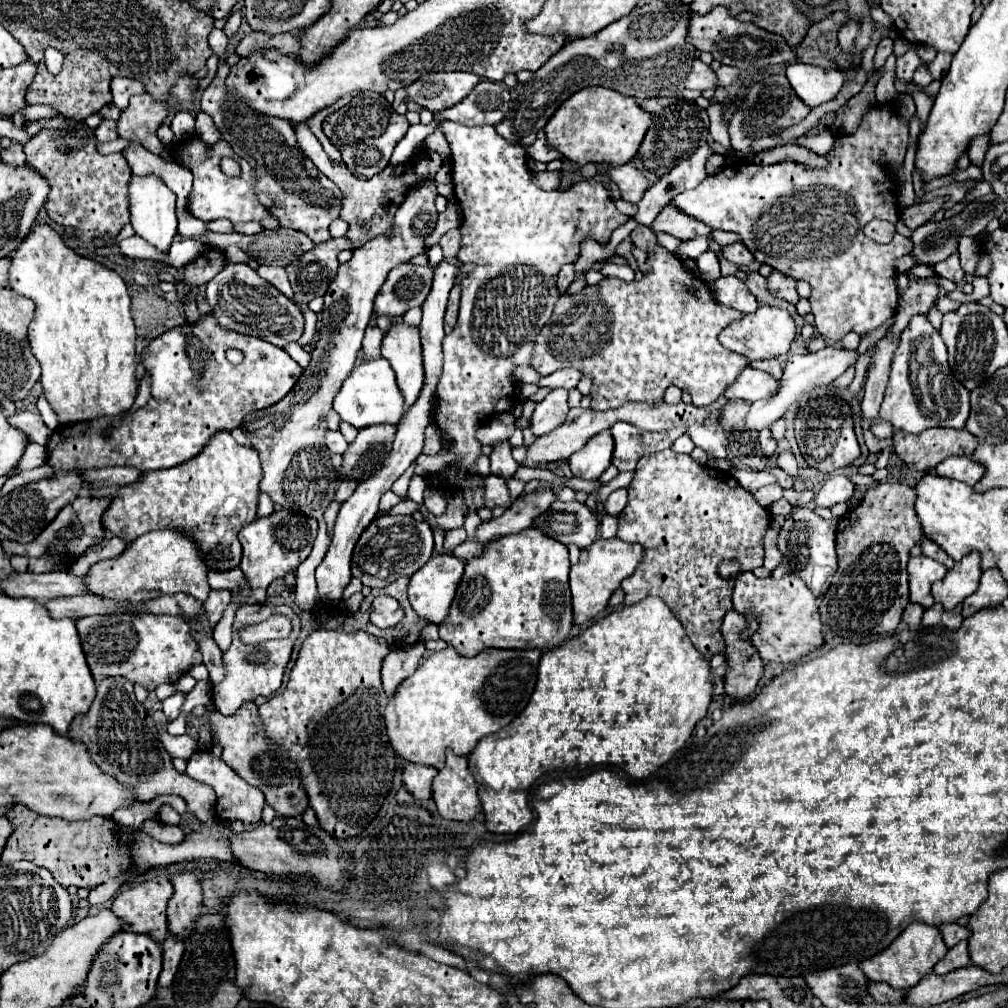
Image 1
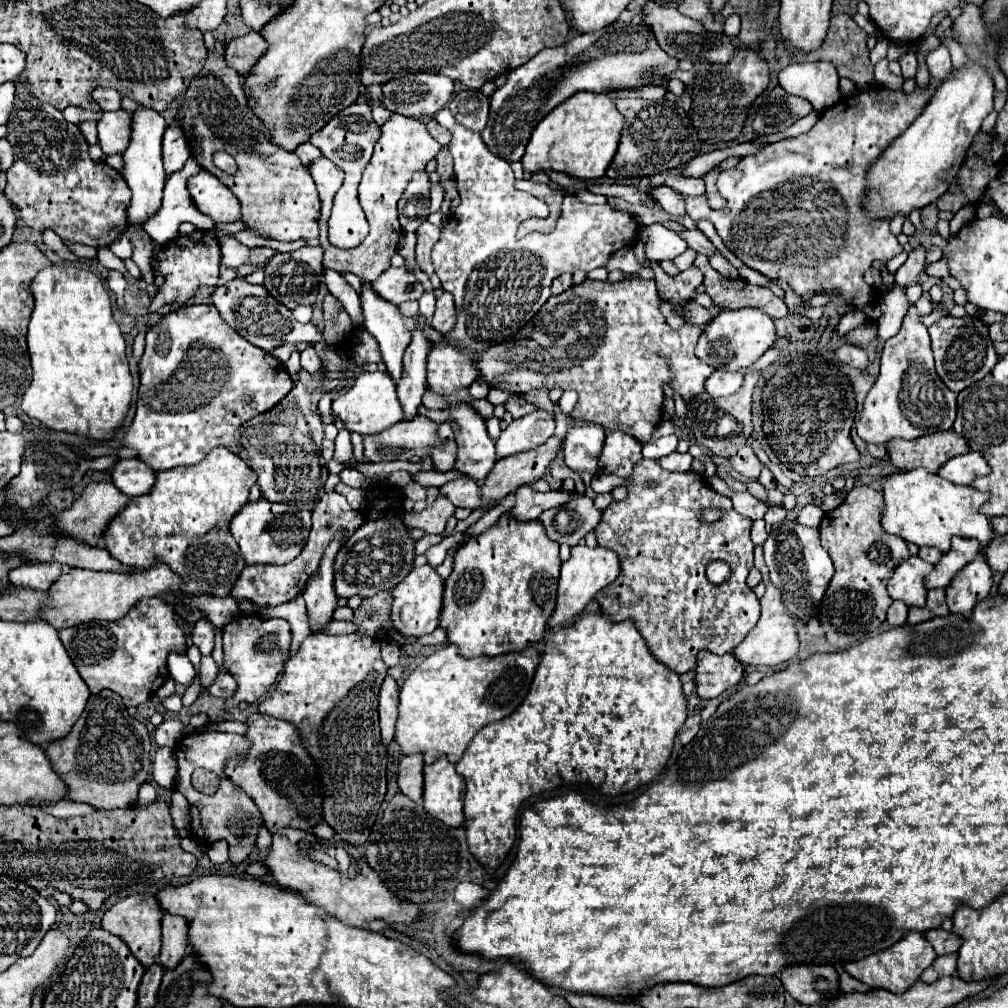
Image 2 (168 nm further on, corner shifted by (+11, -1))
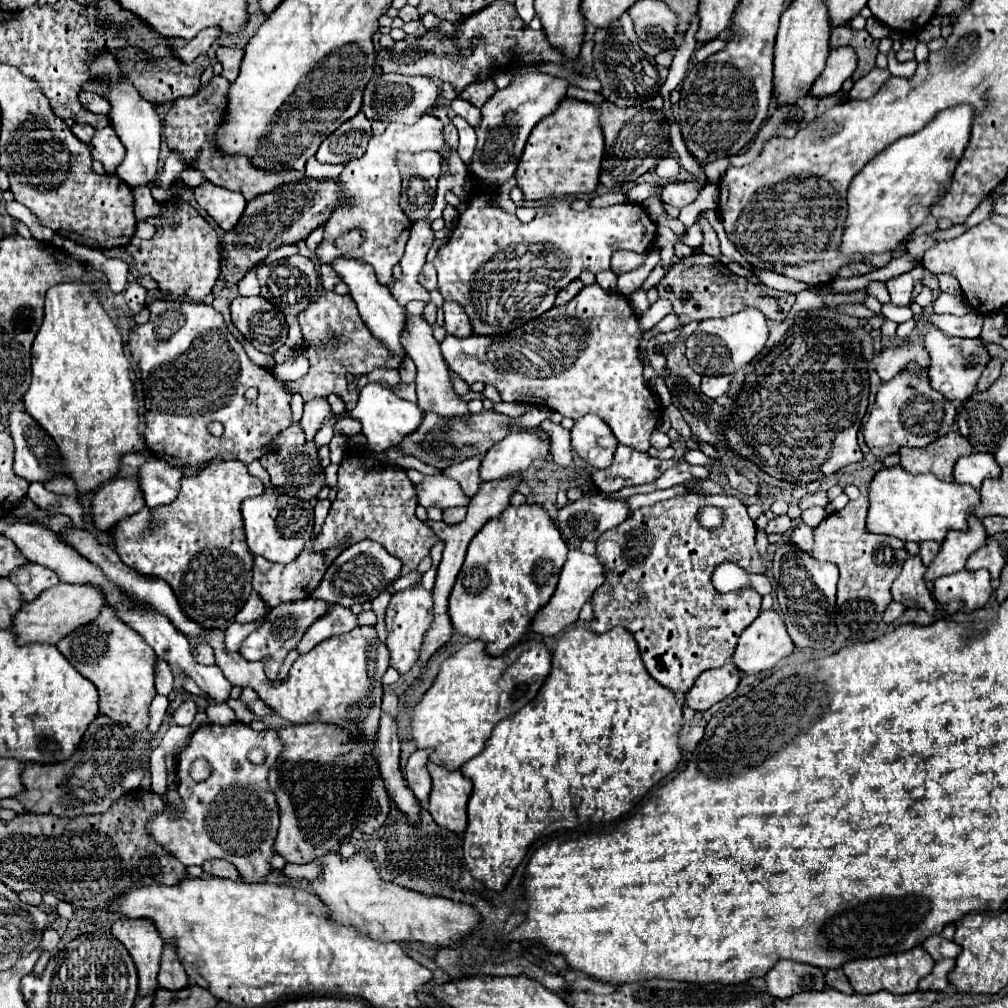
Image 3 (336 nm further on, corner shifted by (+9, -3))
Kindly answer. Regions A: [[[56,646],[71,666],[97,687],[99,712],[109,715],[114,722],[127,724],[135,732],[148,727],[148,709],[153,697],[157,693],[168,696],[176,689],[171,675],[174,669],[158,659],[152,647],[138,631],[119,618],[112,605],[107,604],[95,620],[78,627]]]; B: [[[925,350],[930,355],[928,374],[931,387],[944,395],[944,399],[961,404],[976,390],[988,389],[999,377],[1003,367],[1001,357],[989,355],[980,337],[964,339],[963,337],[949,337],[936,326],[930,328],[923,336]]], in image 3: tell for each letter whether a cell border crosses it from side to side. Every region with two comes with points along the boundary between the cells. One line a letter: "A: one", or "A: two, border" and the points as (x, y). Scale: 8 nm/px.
A: two, border (158, 659), (154, 667), (154, 686), (157, 692)
B: two, border (992, 358), (980, 374), (976, 383), (976, 389)

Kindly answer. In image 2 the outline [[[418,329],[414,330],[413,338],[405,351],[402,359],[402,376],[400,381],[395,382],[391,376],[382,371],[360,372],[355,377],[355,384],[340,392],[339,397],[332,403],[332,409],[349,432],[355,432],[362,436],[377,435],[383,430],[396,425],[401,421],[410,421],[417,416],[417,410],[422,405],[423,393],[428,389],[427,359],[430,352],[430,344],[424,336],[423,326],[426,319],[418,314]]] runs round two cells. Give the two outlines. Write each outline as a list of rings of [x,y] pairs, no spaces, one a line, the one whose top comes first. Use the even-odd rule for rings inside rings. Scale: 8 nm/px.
[[[418,314],[418,329],[414,330],[413,338],[402,359],[402,376],[396,383],[396,393],[401,402],[405,420],[410,421],[417,416],[417,410],[422,405],[423,393],[428,389],[427,359],[430,344],[424,336],[423,326],[426,319]]]
[[[382,371],[360,372],[354,380],[355,384],[341,391],[332,403],[335,416],[345,423],[349,432],[356,431],[362,436],[377,435],[405,420],[405,413],[397,397],[396,384],[391,376]]]

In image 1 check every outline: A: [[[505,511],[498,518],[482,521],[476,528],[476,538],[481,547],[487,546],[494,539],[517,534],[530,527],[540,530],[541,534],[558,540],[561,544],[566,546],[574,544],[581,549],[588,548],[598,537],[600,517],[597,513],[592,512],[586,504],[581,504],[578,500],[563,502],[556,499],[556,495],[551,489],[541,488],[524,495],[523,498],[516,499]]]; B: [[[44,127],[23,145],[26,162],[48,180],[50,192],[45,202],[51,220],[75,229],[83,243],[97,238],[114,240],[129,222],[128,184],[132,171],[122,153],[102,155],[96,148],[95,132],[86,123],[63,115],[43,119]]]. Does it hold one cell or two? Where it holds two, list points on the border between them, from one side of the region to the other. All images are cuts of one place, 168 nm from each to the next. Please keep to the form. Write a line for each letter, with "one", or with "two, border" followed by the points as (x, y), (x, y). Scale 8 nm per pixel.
A: two, border (555, 498), (532, 521), (531, 526)
B: one

